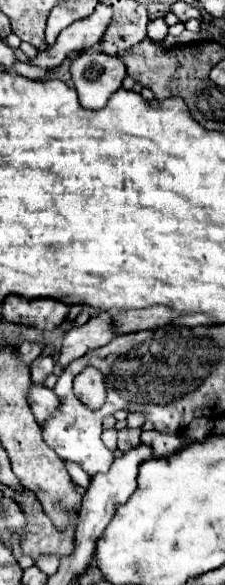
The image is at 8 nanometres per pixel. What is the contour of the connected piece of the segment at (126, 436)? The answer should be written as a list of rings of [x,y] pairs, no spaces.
[[[123,428],[123,430],[119,430],[117,448],[119,448],[121,452],[129,452],[131,448],[135,448],[135,446],[141,444],[139,438],[141,438],[141,428],[137,428],[137,430],[133,430],[133,428]]]

